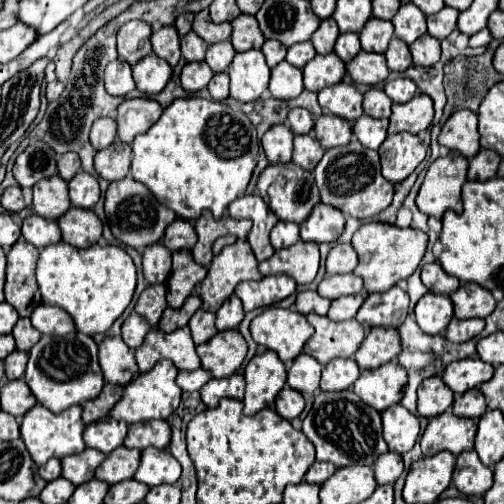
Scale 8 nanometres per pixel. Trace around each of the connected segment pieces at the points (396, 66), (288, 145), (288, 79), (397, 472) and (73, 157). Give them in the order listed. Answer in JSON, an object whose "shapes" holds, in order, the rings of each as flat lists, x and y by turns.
{"shapes":[[[394,37,386,49,386,59,388,59,388,69,390,71,404,71,412,65,412,55,410,49,404,41,400,41,398,37]],[[274,125,262,137,262,149,270,163,288,163,292,157,294,133,288,125]],[[282,61,272,69,270,85,268,85,268,91,272,93,272,97,294,99,302,93,302,89,304,89,302,71,298,67,290,65,288,61]],[[394,451,382,453,376,463,374,463,374,477,378,485,386,485,386,483,394,483,404,471,404,463,402,457]],[[64,153,58,159,58,175,64,181,70,181,80,171,80,157,76,153]]]}

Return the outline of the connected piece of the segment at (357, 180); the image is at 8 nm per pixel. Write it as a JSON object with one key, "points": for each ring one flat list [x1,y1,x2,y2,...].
{"points":[[352,139,348,145,328,149,320,159,320,163,316,165,314,177,320,189,322,201,326,205,340,209,344,215,350,215,356,219,370,219,392,203,394,185,386,181,380,173,378,151,364,149,356,139]]}

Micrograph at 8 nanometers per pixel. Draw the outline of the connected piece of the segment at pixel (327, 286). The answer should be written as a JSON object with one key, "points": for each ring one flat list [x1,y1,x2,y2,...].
{"points":[[326,275,320,285,318,285,318,293,330,301,344,297,344,295,352,295,352,293,360,293,362,291,362,281,356,275]]}

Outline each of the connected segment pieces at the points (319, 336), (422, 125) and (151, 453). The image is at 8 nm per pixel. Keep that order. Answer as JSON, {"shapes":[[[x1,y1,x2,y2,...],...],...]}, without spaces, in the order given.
{"shapes":[[[310,313,310,315,306,315,306,319,308,319,308,323,314,327,314,335,308,339,308,343,304,345,304,353,306,355,310,355,310,357,314,357,318,363,322,363,322,365,326,365,326,363,330,363,332,359,336,359,336,357,352,357,356,351,358,351,358,347,362,345,362,341,364,341,364,327,356,321,356,319,348,319,348,321,340,321,340,323,334,323,334,321,330,321,328,317,320,317,320,315,316,315,316,313]],[[418,93,408,103,392,107,388,133,394,135,394,133,408,131,408,133,418,135,420,131,430,127,432,117,434,117,432,99,428,95,424,95,424,93]],[[148,447,142,451,142,461,134,479,148,487,156,487,162,483,176,483,180,479,180,471,180,463,166,449]]]}

